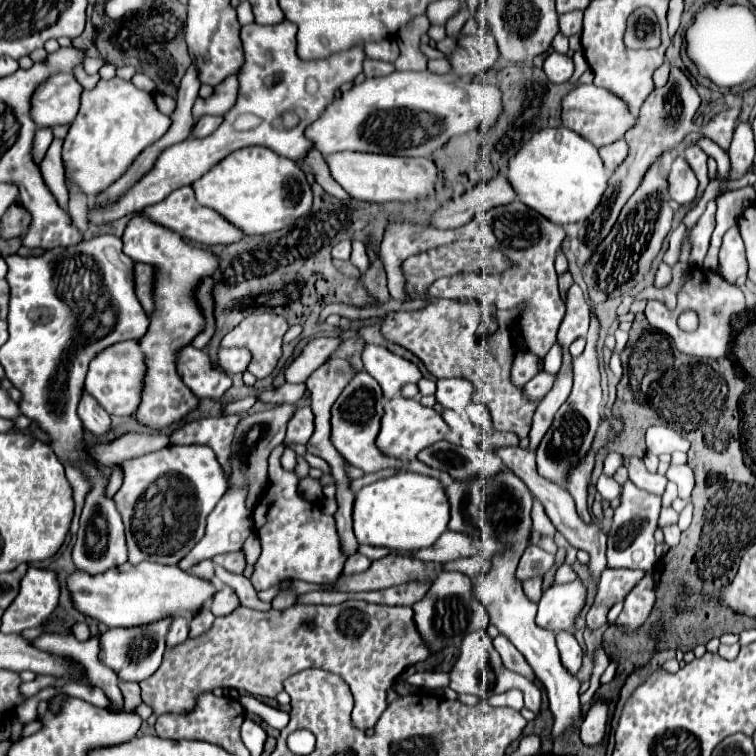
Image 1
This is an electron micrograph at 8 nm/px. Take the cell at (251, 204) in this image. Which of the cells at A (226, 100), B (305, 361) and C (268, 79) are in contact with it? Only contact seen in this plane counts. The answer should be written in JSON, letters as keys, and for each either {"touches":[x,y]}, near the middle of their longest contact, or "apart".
{"A":"apart","B":"apart","C":{"touches":[245,147]}}

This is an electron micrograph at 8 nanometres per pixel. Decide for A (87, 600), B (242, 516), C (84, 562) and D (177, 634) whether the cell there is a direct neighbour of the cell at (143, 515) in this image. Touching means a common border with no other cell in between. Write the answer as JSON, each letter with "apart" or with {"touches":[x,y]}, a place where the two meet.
{"A":{"touches":[152,561]},"B":{"touches":[205,527]},"C":{"touches":[123,526]},"D":"apart"}

